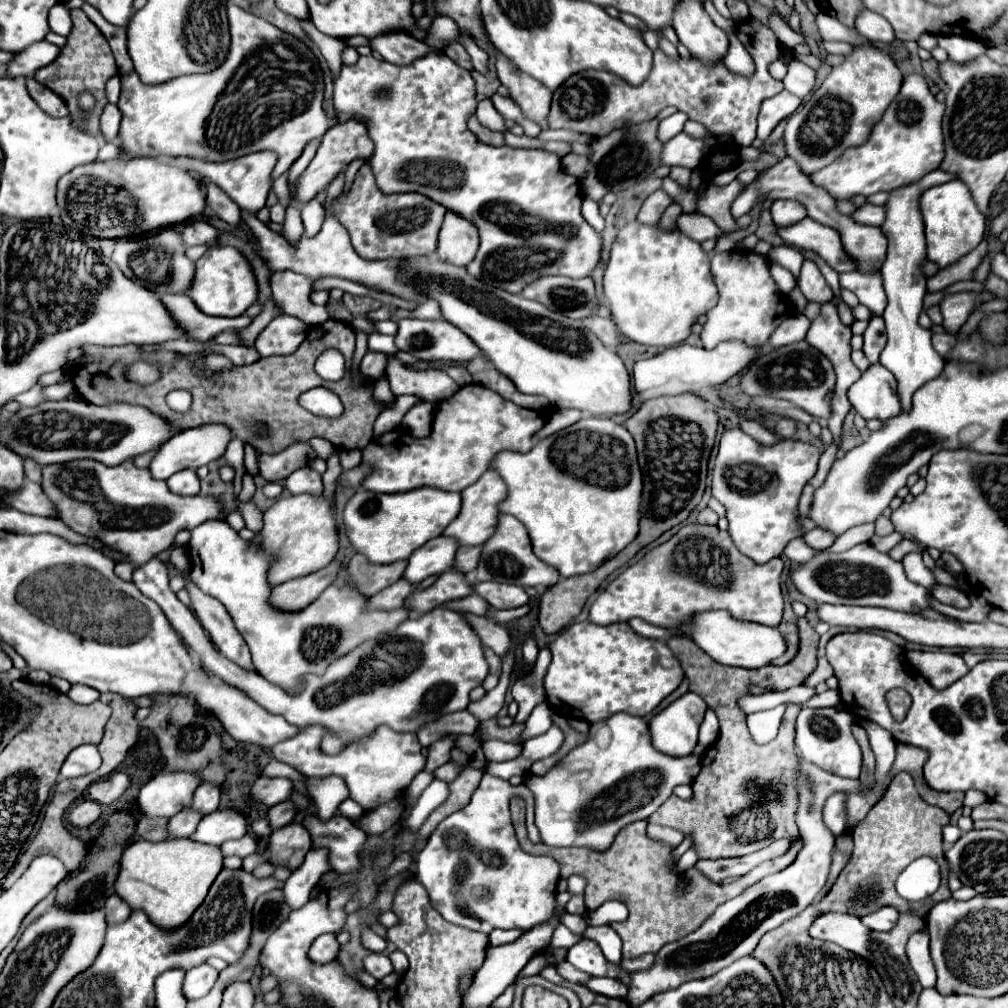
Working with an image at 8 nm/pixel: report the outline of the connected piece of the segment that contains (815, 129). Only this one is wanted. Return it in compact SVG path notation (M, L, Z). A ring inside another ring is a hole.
M869 44L857 46L843 64L829 72L811 100L789 118L783 132L785 156L793 158L801 172L809 176L841 158L843 150L865 144L873 126L899 94L901 82L903 74L891 54Z

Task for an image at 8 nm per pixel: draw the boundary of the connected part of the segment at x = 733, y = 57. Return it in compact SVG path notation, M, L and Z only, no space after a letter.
M728 34L729 52L723 58L725 66L729 70L733 70L735 74L751 74L753 72L753 60L749 56L749 52L743 48L743 44L735 38L735 34Z

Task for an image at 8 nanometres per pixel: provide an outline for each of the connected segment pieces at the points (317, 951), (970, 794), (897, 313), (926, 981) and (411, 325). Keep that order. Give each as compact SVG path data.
M335 934L319 936L309 948L309 960L315 964L327 964L337 956L337 940Z
M967 790L965 792L965 806L975 808L975 806L979 806L983 802L987 802L987 796L983 792L979 792L979 790Z
M933 170L927 176L921 178L919 184L911 184L905 188L897 188L897 192L891 192L887 208L887 220L881 226L889 240L887 260L883 264L883 286L887 292L887 308L883 312L883 320L887 326L889 342L885 350L881 352L881 364L893 372L897 378L897 394L901 398L903 410L911 408L911 398L917 388L927 384L929 380L937 378L943 372L945 360L933 350L931 346L931 332L921 328L917 318L923 310L923 298L925 298L925 280L923 274L923 262L925 262L925 234L923 234L923 220L921 210L917 208L917 198L921 196L923 188L931 188L937 184L945 184L949 180L955 180L957 176Z
M919 930L911 934L907 942L907 958L921 986L933 988L935 986L935 966L929 956L929 932L927 930Z
M403 318L397 322L399 330L395 334L395 346L403 352L409 352L417 360L473 360L479 356L479 348L469 340L459 328L445 320L417 320L417 318Z

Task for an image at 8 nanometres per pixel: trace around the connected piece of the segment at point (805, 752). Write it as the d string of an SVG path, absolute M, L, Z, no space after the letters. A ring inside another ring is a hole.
M835 708L801 710L797 716L797 738L795 738L799 756L841 778L859 778L861 748L851 734L853 720L855 720L853 714L849 714L847 710L835 710Z

